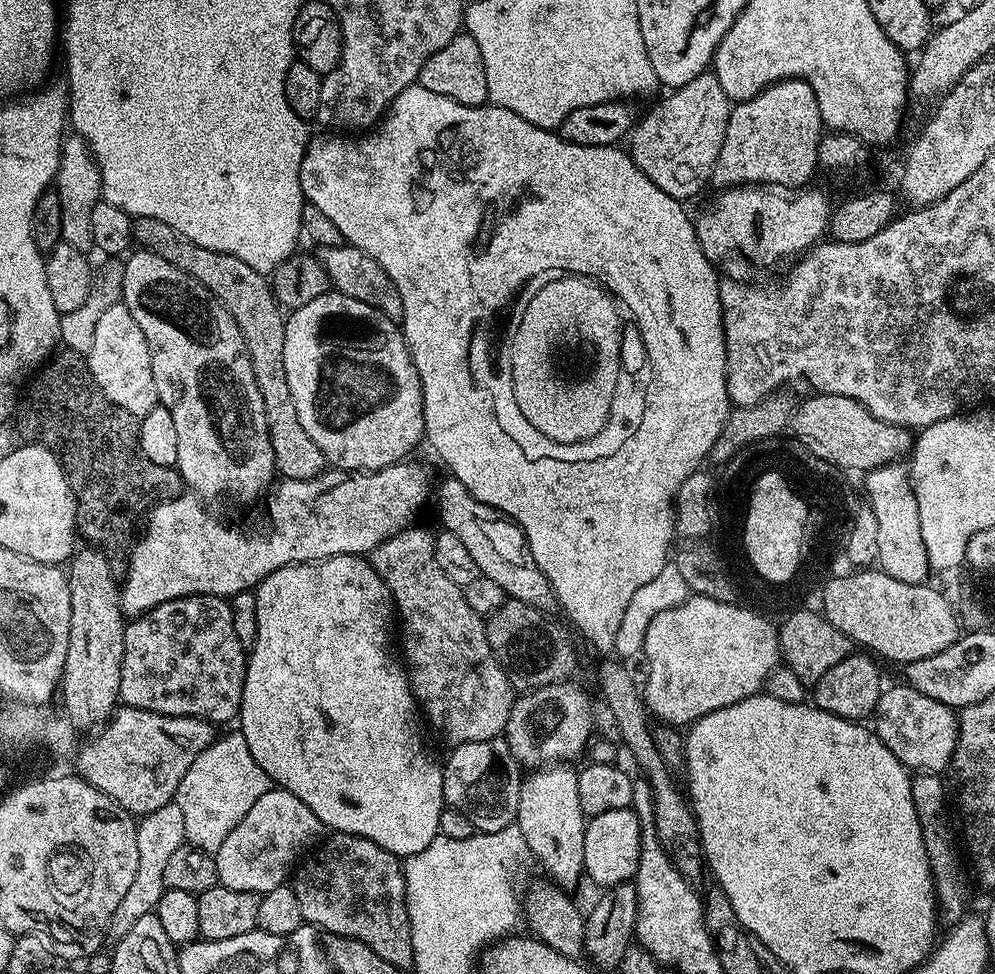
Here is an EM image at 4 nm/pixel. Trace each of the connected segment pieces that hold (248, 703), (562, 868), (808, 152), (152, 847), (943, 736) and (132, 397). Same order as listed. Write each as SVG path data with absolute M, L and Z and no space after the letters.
M363 555L331 556L307 564L288 564L285 568L274 570L274 574L256 585L254 591L258 634L254 646L246 656L248 669L238 717L238 731L246 738L246 746L250 746L254 762L258 762L262 770L266 770L273 785L302 798L302 802L306 802L306 806L310 806L314 814L318 814L325 829L370 838L370 842L382 846L382 850L393 852L401 858L426 850L426 846L430 846L430 842L434 842L434 838L440 835L438 818L446 807L442 794L444 770L439 763L432 761L432 756L424 745L424 736L420 733L419 722L416 721L418 705L416 697L412 695L412 685L408 682L405 665L397 657L396 661L391 650L387 648L388 619L393 619L394 605L386 582L382 582L382 578Z
M549 766L529 771L523 777L518 798L518 814L515 825L522 830L522 838L526 842L529 853L548 871L547 879L557 888L572 890L579 882L584 871L584 826L586 817L582 810L582 802L578 802L578 775L571 772L568 766Z
M780 80L763 88L754 98L739 101L726 122L726 138L718 150L718 162L712 167L711 183L717 189L735 188L746 184L776 185L782 188L803 188L818 172L818 146L825 122L820 117L816 91L804 80Z
M175 802L166 806L158 806L150 814L139 817L136 833L138 834L138 871L134 873L134 882L130 882L130 890L122 902L118 902L118 910L114 910L112 921L108 923L107 935L113 938L125 936L133 928L134 922L147 912L155 912L158 898L164 893L164 875L168 859L174 850L185 847L184 823L182 810L178 810Z
M901 682L901 684L894 685L893 688L885 687L883 691L881 691L880 697L878 698L878 706L876 707L874 713L874 721L875 720L876 724L874 723L874 734L890 750L890 754L894 754L894 758L898 758L901 760L901 762L903 762L905 768L909 770L915 770L917 773L931 772L933 774L940 774L943 773L943 768L947 769L949 765L951 765L952 755L956 749L956 737L958 735L958 716L957 713L953 711L953 709L948 708L942 702L938 702L934 698L926 698L926 694L922 694L918 691L918 689L912 687L911 684L907 682Z
M123 302L102 310L102 318L98 318L98 327L94 329L94 343L90 345L86 359L94 382L114 406L122 406L122 410L130 410L130 414L138 418L158 407L160 399L158 386L154 386L152 351L146 342L146 334L142 334L138 322L134 322L134 314L130 314Z

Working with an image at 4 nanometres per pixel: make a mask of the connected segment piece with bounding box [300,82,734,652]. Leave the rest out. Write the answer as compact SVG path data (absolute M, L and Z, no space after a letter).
M418 82L411 84L406 90L402 90L402 94L398 94L398 98L394 98L394 102L389 106L383 119L379 121L378 126L373 127L367 134L357 135L360 136L357 140L351 140L348 137L351 135L348 134L328 135L332 136L320 136L317 140L315 137L308 141L308 149L302 158L302 166L300 167L300 181L302 182L304 198L307 203L318 206L318 210L322 210L322 214L326 214L326 218L330 218L330 222L334 222L334 226L338 226L338 230L344 235L345 241L351 247L362 250L367 256L374 258L374 262L378 262L378 266L382 266L382 270L386 270L390 282L394 282L394 286L402 298L404 340L408 343L412 361L418 370L418 378L422 382L426 444L429 444L440 455L441 462L452 471L449 472L451 479L462 482L462 486L466 486L466 490L470 490L470 494L474 494L474 498L478 498L478 502L486 502L486 506L494 506L499 515L513 520L523 530L526 542L530 546L530 554L534 554L534 562L538 562L542 574L546 574L552 587L552 593L556 596L558 608L561 608L576 623L577 630L598 651L608 652L611 650L612 652L617 647L618 626L622 626L622 614L626 614L626 606L630 602L630 598L634 598L634 590L638 590L638 586L646 586L646 582L650 582L650 578L658 578L658 574L662 574L662 570L670 562L670 553L673 551L672 540L674 541L676 536L676 495L678 490L682 486L682 482L686 482L686 478L690 478L690 474L697 472L703 465L700 463L711 457L714 442L718 442L718 438L734 408L726 390L726 378L728 377L726 362L728 359L726 358L726 334L724 333L722 302L720 301L721 277L716 276L717 269L708 261L698 242L693 217L690 212L688 216L687 210L684 209L685 205L681 201L666 194L666 190L658 190L658 186L654 186L654 182L650 182L650 178L646 178L646 174L642 174L640 167L632 161L631 155L625 149L623 152L623 147L611 144L606 146L571 144L563 140L555 131L539 128L522 118L518 118L518 114L514 114L514 110L500 108L491 102L478 106L462 106L462 102L454 102L454 98L434 94L434 90L426 90Z

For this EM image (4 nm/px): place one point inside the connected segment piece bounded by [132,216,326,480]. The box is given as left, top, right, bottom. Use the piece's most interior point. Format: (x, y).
(246, 294)

